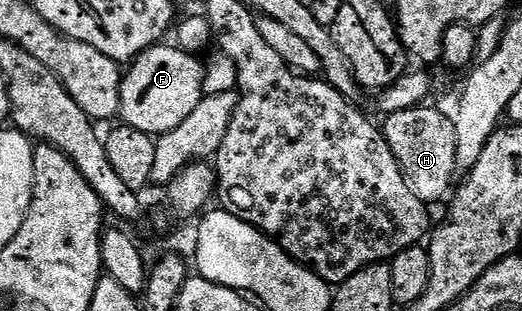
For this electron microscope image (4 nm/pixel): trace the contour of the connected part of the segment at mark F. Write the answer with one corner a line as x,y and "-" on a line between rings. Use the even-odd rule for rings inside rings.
157,44
144,50
127,67
120,80
120,112
123,125
138,128
159,136
178,128
194,108
205,98
203,61
195,54
190,54
176,44
164,46

